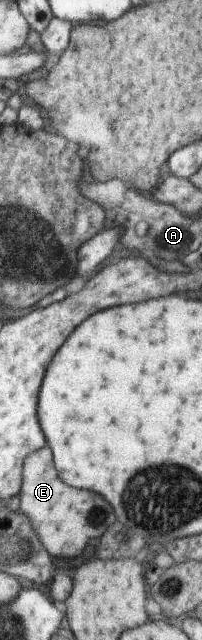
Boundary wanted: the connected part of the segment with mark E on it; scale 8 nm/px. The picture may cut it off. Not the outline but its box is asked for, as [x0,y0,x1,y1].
[19,445,116,559]

